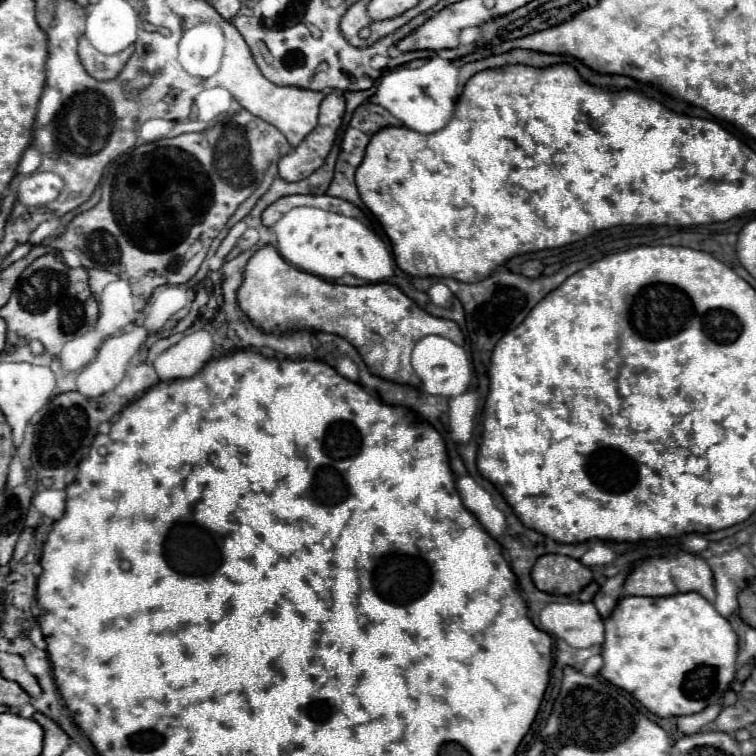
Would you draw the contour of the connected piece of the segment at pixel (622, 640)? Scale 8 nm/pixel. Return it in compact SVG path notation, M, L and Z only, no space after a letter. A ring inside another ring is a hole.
M696 591L676 593L668 597L622 597L614 613L604 621L606 641L602 645L604 667L600 675L612 685L632 693L646 709L660 717L692 715L716 703L736 675L738 635L730 621Z

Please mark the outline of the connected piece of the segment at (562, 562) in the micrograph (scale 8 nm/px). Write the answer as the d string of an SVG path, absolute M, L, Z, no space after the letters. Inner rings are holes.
M542 555L534 563L532 581L540 591L554 595L580 593L590 581L592 571L566 555Z

